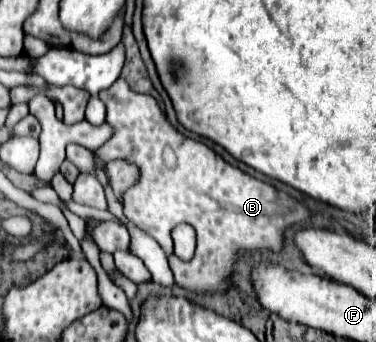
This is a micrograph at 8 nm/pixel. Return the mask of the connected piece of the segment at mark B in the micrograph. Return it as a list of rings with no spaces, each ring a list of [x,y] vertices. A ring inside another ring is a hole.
[[[118,78],[110,88],[98,92],[98,98],[106,104],[106,124],[112,126],[114,134],[110,140],[106,140],[94,154],[102,160],[102,166],[106,166],[112,160],[126,160],[130,164],[136,164],[138,168],[138,180],[122,194],[122,206],[124,216],[140,230],[144,230],[148,236],[152,236],[162,250],[168,256],[170,270],[174,272],[174,282],[194,294],[224,294],[230,288],[230,280],[234,274],[234,264],[246,254],[246,252],[282,252],[284,248],[284,230],[288,226],[294,226],[306,218],[310,218],[310,210],[294,200],[290,194],[276,190],[272,184],[266,184],[240,168],[228,164],[222,156],[218,156],[212,148],[206,144],[186,138],[180,134],[162,108],[158,106],[156,98],[150,94],[138,94],[132,92],[124,78]],[[188,222],[194,226],[198,234],[198,248],[190,262],[182,262],[174,256],[172,250],[172,238],[170,230],[180,224]]]

